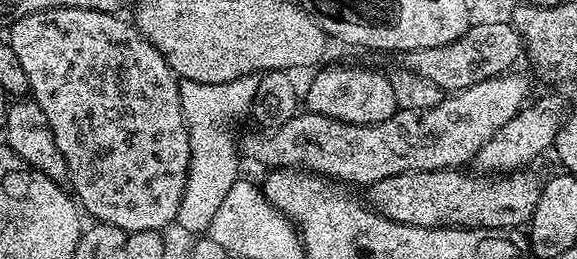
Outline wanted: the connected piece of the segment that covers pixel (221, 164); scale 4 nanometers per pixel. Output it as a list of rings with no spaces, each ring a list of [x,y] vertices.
[[[251,73],[238,79],[220,84],[194,83],[193,80],[180,81],[179,99],[182,103],[183,118],[186,119],[187,133],[190,135],[191,167],[188,169],[186,191],[179,204],[178,222],[193,235],[207,232],[213,222],[215,212],[223,202],[223,197],[240,179],[238,173],[237,148],[234,137],[228,131],[230,123],[242,118],[255,106],[257,91],[261,87],[261,74]]]

